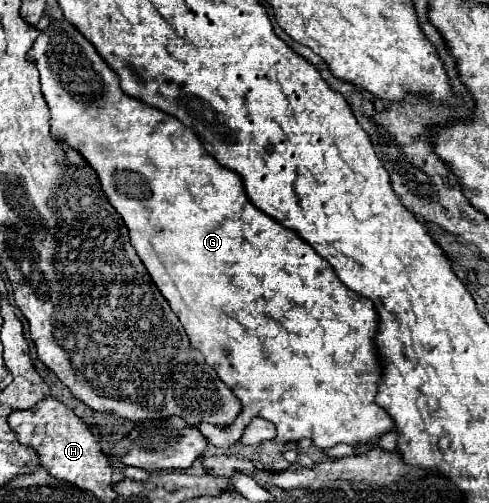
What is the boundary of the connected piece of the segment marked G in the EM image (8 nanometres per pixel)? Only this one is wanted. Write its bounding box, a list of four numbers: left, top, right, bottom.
[30,21,394,451]

